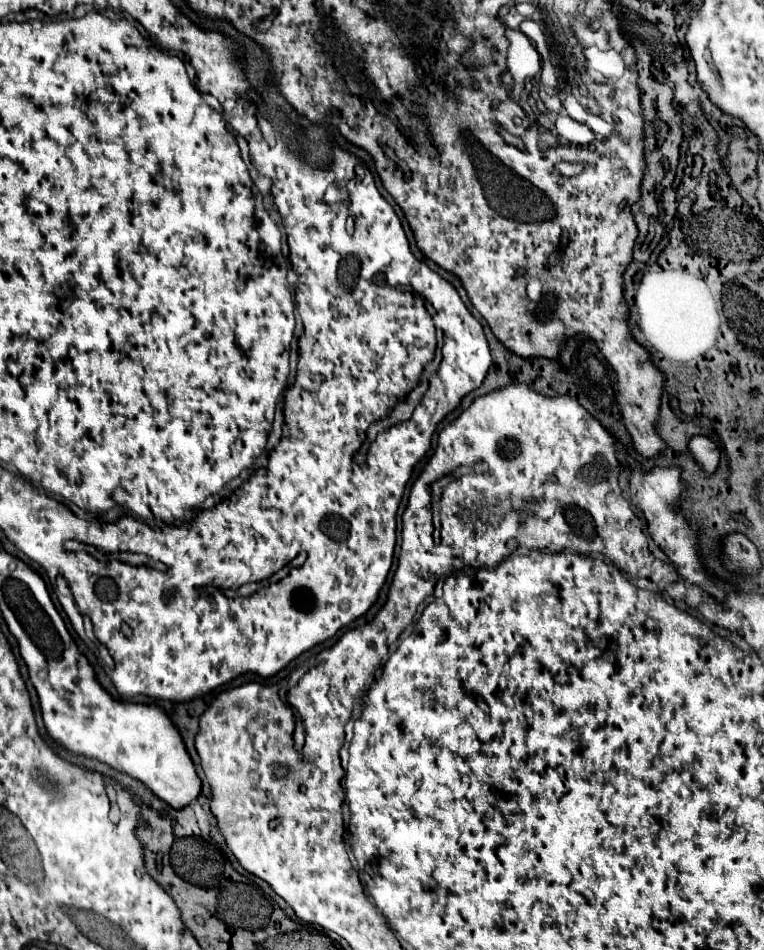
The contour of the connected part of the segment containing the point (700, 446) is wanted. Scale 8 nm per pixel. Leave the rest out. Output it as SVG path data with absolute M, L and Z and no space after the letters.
M698 435L696 439L690 441L690 451L694 455L694 459L708 471L714 473L714 469L718 467L720 461L720 451L716 447L716 443L704 435Z

